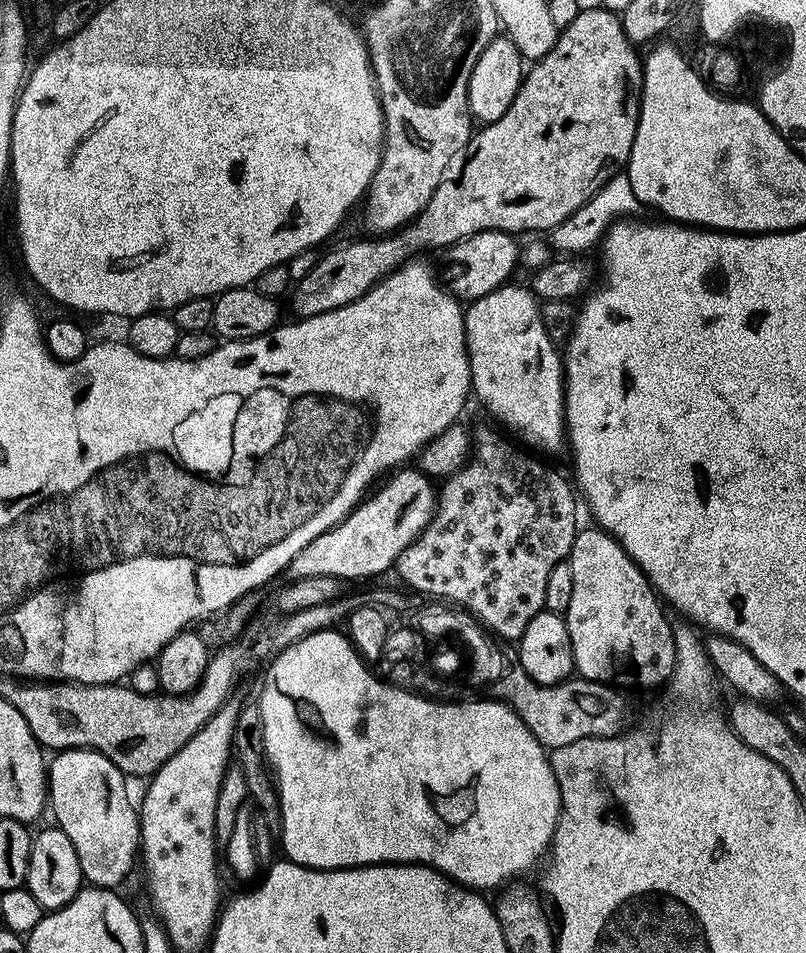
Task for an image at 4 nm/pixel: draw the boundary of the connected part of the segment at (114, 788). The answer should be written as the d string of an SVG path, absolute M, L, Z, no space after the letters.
M52 759L49 761L47 774L48 774L48 799L50 801L50 812L56 815L54 820L55 827L64 831L66 838L70 838L70 842L74 842L74 851L78 854L78 862L82 866L82 874L85 881L94 888L111 888L113 890L119 889L119 884L127 878L132 872L132 867L137 867L138 853L141 851L140 847L140 814L137 805L132 804L132 796L128 793L128 784L130 784L129 777L125 776L122 770L118 770L118 766L113 764L101 764L102 766L68 766L60 768L58 761Z

